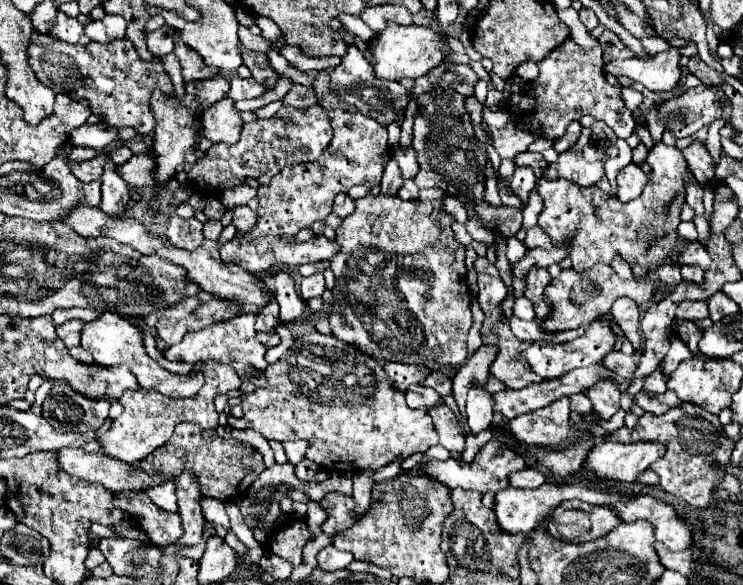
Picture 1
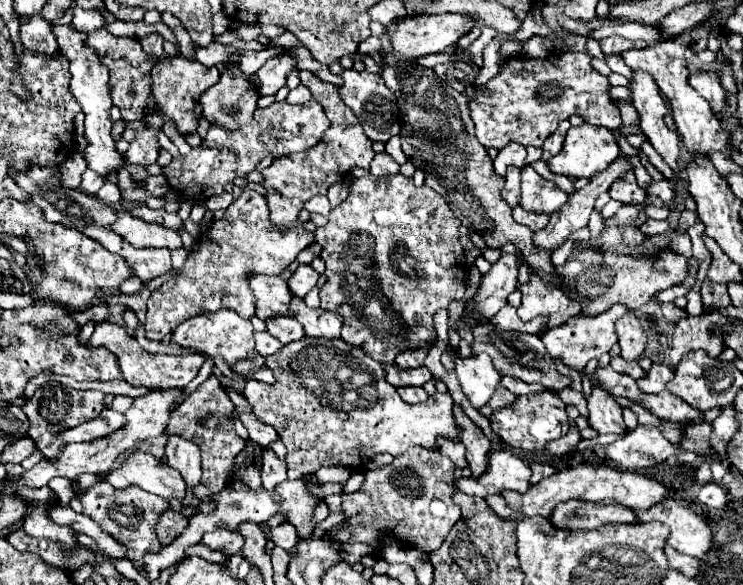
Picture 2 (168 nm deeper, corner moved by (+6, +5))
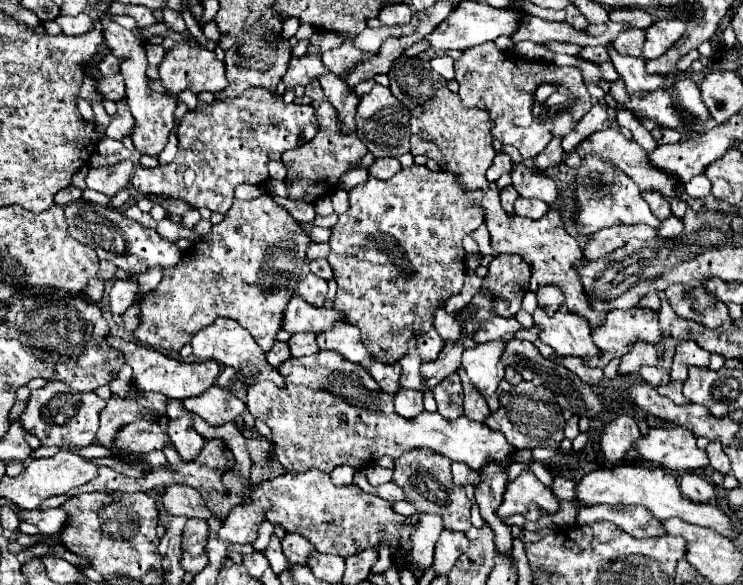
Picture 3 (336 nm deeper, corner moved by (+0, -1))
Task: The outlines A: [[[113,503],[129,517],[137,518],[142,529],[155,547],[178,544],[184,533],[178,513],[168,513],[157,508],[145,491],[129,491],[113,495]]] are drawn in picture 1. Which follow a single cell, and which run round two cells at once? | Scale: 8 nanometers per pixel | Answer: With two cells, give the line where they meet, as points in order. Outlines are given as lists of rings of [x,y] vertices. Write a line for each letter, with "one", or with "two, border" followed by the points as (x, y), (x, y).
A: one

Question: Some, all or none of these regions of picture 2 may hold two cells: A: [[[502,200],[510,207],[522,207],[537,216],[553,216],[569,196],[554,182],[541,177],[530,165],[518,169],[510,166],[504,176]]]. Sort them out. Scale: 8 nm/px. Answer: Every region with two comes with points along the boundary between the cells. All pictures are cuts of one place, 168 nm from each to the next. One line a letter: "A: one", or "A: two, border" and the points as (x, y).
A: two, border (521, 170), (520, 188), (519, 205)

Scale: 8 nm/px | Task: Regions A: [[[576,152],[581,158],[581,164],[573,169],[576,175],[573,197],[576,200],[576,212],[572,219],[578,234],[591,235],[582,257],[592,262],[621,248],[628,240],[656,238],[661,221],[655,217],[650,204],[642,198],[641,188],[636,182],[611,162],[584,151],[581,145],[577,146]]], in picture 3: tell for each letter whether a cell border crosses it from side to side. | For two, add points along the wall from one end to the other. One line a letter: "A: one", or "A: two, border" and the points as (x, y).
A: two, border (656, 230), (645, 223), (620, 223), (600, 228), (591, 235)

